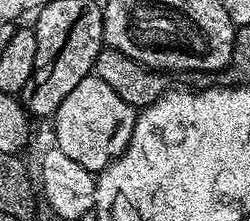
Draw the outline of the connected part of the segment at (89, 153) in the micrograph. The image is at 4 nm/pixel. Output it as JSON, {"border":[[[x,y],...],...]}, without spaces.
{"border":[[[89,75],[62,99],[54,118],[56,124],[55,148],[66,151],[74,163],[98,175],[126,151],[134,133],[137,110],[122,95],[117,95],[107,83]]]}

